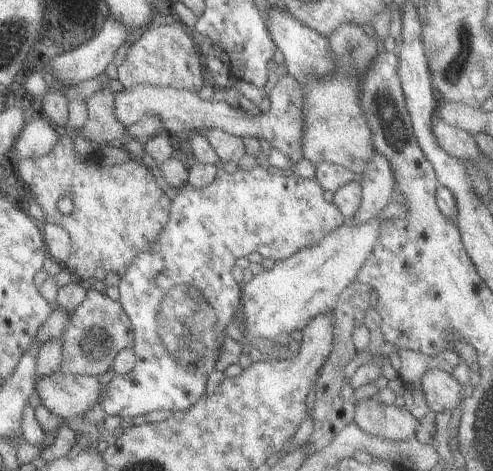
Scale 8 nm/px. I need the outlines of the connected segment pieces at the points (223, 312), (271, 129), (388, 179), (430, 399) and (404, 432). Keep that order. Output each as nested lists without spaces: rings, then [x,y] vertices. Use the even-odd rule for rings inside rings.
[[[261,163],[256,168],[252,168],[252,170],[241,170],[238,168],[232,174],[228,174],[222,166],[219,166],[214,182],[208,184],[208,186],[204,186],[204,188],[200,188],[200,190],[193,188],[189,183],[185,183],[180,192],[172,198],[170,207],[168,208],[168,215],[168,221],[165,223],[163,230],[160,230],[156,239],[144,247],[141,252],[138,252],[131,266],[120,275],[120,282],[118,282],[118,290],[120,291],[118,296],[120,298],[118,298],[118,302],[131,323],[135,339],[132,347],[135,355],[135,366],[127,374],[105,380],[104,393],[101,394],[101,399],[98,402],[107,416],[117,415],[124,419],[127,417],[138,417],[152,411],[182,411],[193,406],[200,399],[200,396],[203,396],[204,392],[206,392],[207,379],[215,370],[223,341],[227,336],[226,327],[237,320],[241,305],[243,304],[243,285],[237,283],[232,275],[232,269],[236,265],[236,260],[241,257],[248,257],[255,252],[260,252],[264,259],[281,260],[287,258],[298,250],[317,244],[327,233],[335,230],[344,222],[344,217],[340,213],[340,210],[338,210],[333,202],[325,200],[323,189],[314,179],[304,179],[295,176],[290,171],[272,174]]]
[[[286,74],[279,78],[271,94],[271,110],[253,116],[240,109],[229,106],[219,96],[204,101],[196,92],[173,87],[156,87],[137,85],[132,89],[125,89],[115,94],[114,107],[116,119],[128,128],[140,118],[148,114],[156,114],[161,119],[162,131],[167,134],[180,134],[180,132],[205,131],[208,129],[221,129],[223,132],[238,137],[256,137],[265,139],[281,152],[298,163],[303,159],[301,142],[303,138],[303,95],[301,84],[296,78]]]
[[[377,151],[368,162],[362,174],[361,206],[352,217],[354,223],[362,223],[378,216],[391,203],[395,192],[395,179],[392,166],[382,154]]]
[[[439,369],[428,370],[421,379],[421,392],[429,410],[436,415],[443,411],[455,412],[462,400],[462,387],[450,373]]]
[[[374,398],[355,400],[353,422],[367,434],[396,443],[415,437],[419,426],[419,420],[406,408],[386,405]]]

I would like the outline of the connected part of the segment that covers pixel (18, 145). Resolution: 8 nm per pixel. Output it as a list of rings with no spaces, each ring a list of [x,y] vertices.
[[[32,114],[16,138],[8,161],[32,160],[47,154],[56,145],[61,131],[46,116]]]

